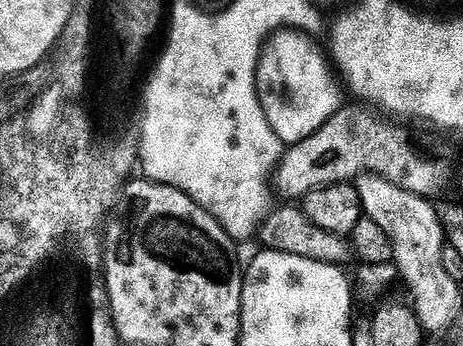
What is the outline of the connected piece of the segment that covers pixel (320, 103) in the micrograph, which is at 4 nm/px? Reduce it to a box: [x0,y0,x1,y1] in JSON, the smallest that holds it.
[256,29,339,146]

